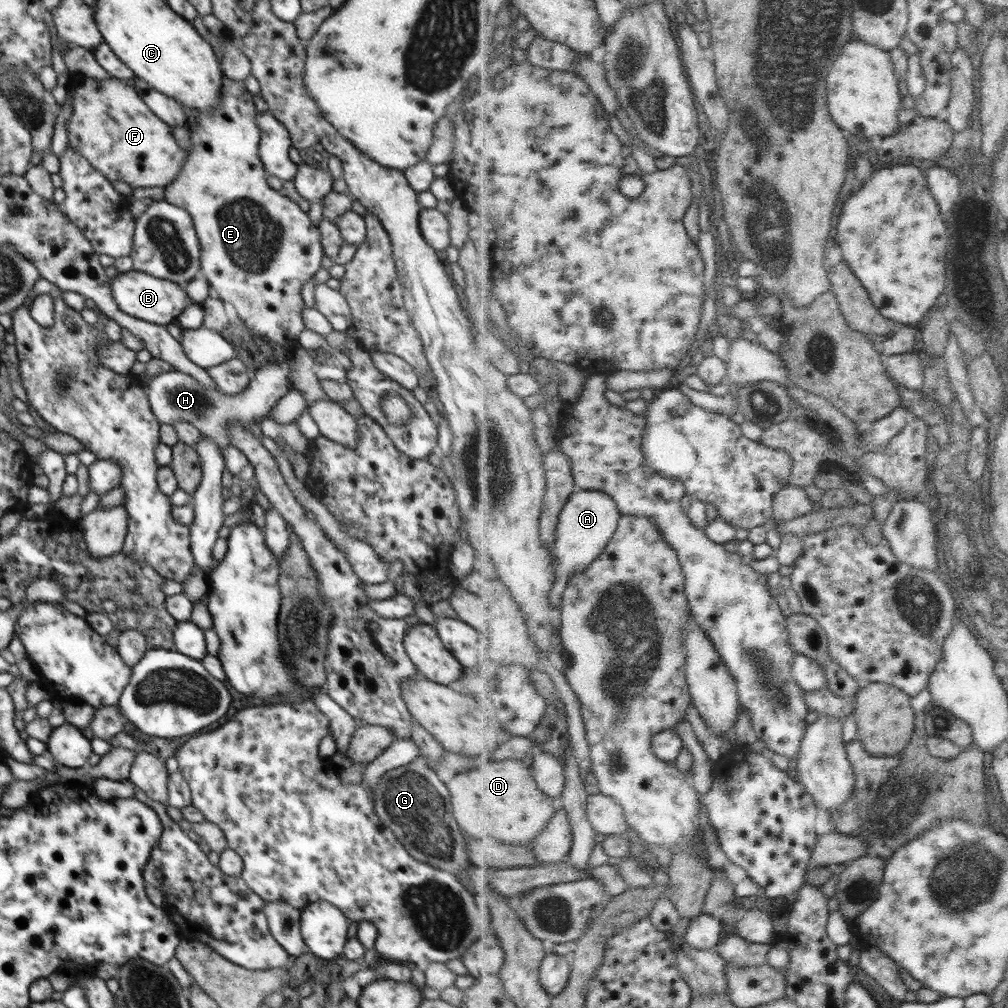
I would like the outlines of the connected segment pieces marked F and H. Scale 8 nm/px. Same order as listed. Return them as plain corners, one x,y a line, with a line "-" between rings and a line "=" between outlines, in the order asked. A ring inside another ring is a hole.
85,77
82,82
80,82
80,86
78,86
74,92
70,92
73,95
69,96
64,104
61,104
61,108
64,109
66,103
71,104
71,109
73,110
70,121
68,121
68,125
66,128
69,132
69,144
68,146
72,147
74,150
78,151
82,156
86,157
86,160
96,169
100,171
100,174
103,174
111,183
116,182
118,180
122,182
126,182
132,188
146,188
146,186
168,186
182,170
183,164
187,159
187,152
182,149
177,143
174,137
172,137
172,133
170,127
166,125
158,116
156,116
148,105
142,100
142,97
136,92
134,86
128,86
124,84
122,79
117,79
114,77
110,77
109,79
94,79
92,77
=
277,360
270,361
257,369
248,387
242,393
228,396
228,400
216,400
216,389
202,387
199,380
175,370
154,377
148,383
146,392
152,413
160,423
173,426
176,421
184,421
193,424
202,436
211,438
223,454
223,448
231,444
227,437
228,425
240,423
248,429
254,419
270,413
290,389
287,381
287,365

